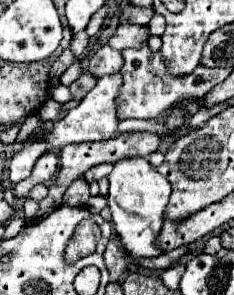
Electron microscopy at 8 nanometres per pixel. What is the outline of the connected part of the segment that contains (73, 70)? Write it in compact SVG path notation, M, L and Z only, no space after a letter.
M75 61L71 67L65 69L65 73L61 75L59 81L61 81L63 85L69 85L69 83L73 83L81 73L83 73L83 69L81 69L81 61Z

